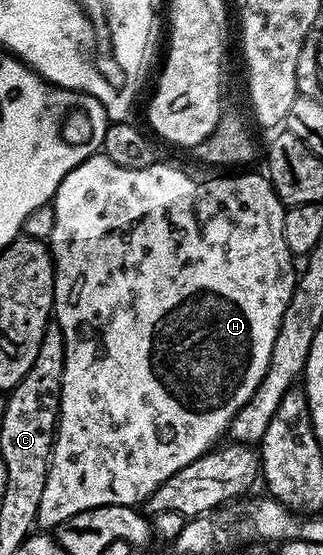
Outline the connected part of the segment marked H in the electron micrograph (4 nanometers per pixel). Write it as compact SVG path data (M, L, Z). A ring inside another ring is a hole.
M97 153L91 155L86 161L82 161L70 173L66 173L66 177L58 185L56 198L51 202L54 209L54 233L50 233L50 237L46 242L52 253L52 264L56 266L56 276L54 277L54 321L62 329L62 337L66 341L66 365L62 373L60 421L56 428L56 439L52 443L52 461L48 465L46 485L42 489L42 505L38 505L38 513L36 514L37 524L41 528L55 529L62 521L66 521L86 509L94 509L102 505L136 507L143 504L154 493L154 489L158 489L158 485L162 485L162 481L166 481L166 477L174 477L174 473L178 473L178 469L190 465L199 455L209 450L215 444L212 442L219 435L223 436L227 432L233 417L239 413L242 405L246 405L246 401L250 401L250 397L254 397L254 389L258 389L262 377L268 372L270 349L274 349L274 337L278 337L278 325L282 321L282 313L286 313L286 305L296 288L298 267L292 264L295 263L294 256L286 245L286 237L282 237L282 221L284 220L286 208L276 195L272 182L264 173L260 173L260 175L240 174L244 173L229 174L232 175L229 179L191 179L186 172L179 171L178 168L171 167L170 164L164 163L164 161L158 161L146 169L122 169L122 165L114 165L114 161L110 161L102 153Z

